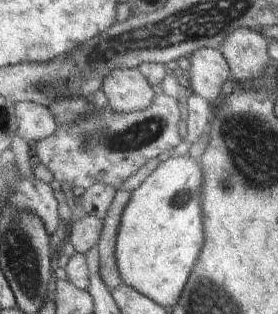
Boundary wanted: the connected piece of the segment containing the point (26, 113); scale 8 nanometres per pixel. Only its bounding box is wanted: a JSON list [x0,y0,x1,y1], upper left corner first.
[18,102,59,148]

